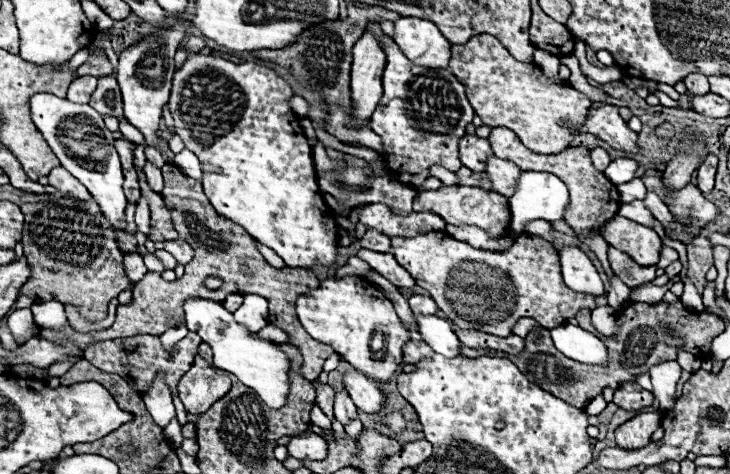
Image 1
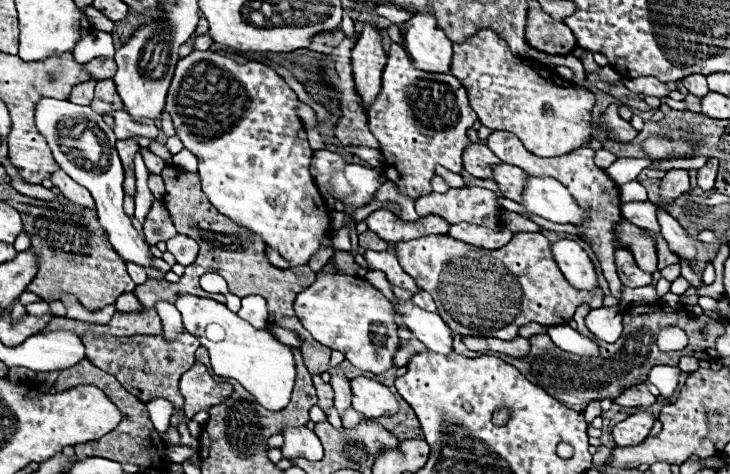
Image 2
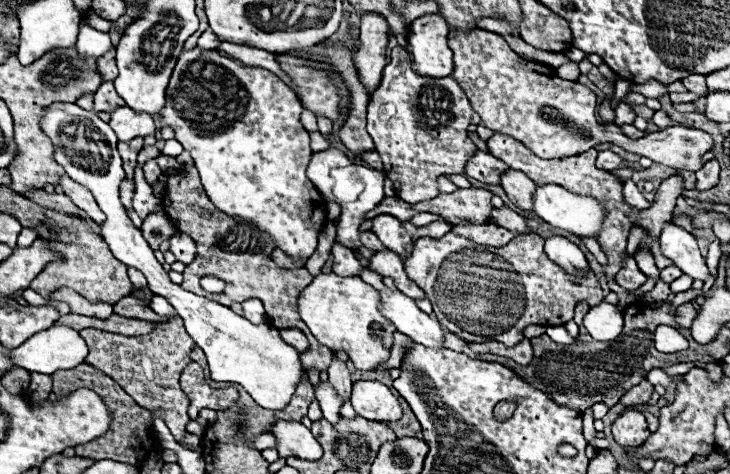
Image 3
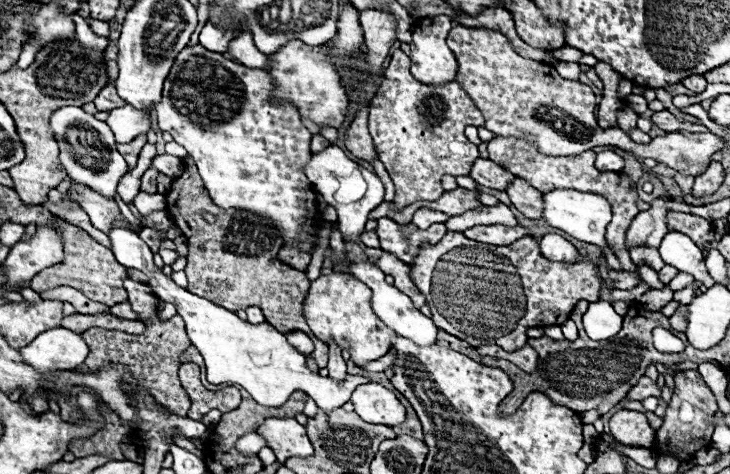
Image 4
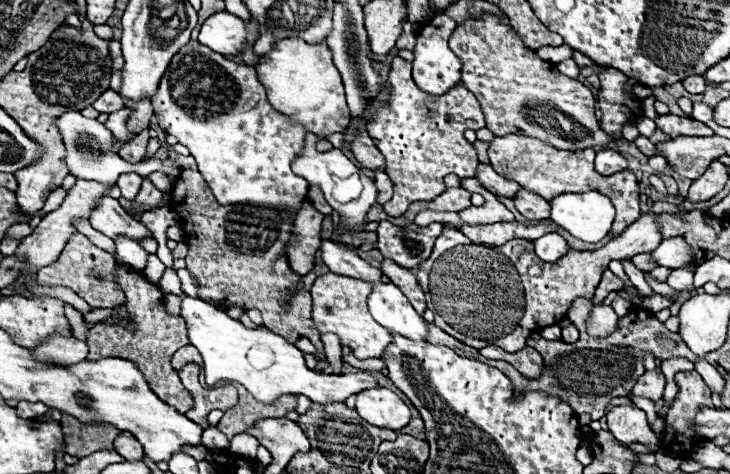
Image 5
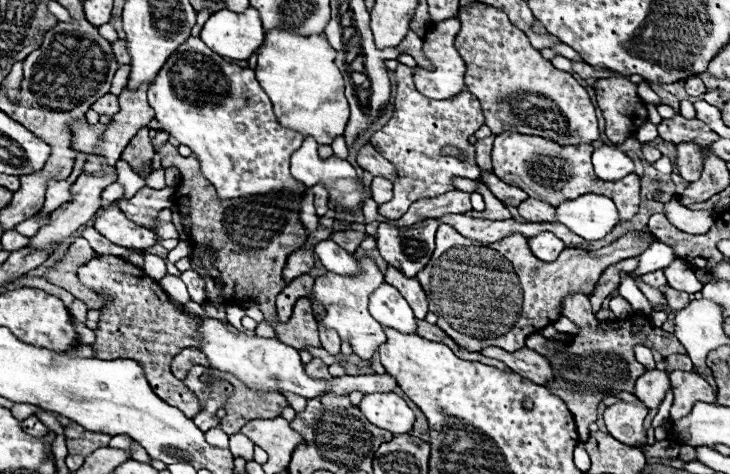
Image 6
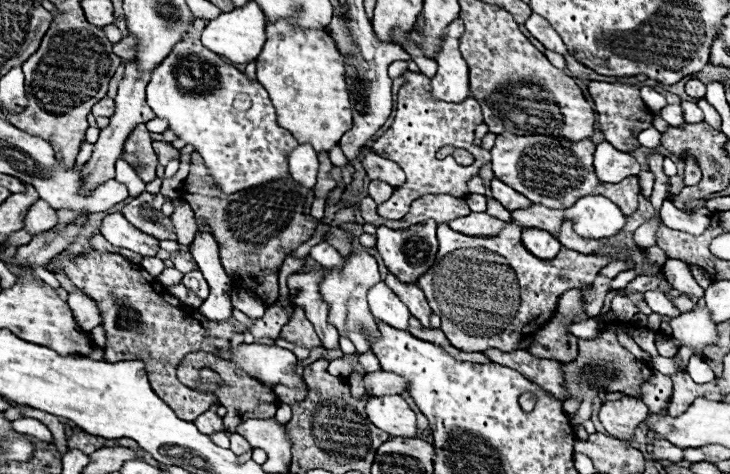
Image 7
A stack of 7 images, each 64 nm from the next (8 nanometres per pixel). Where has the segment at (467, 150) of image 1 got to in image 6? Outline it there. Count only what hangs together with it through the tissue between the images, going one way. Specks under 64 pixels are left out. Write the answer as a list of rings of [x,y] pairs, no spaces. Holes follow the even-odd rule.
[[[488,174],[488,176],[486,176],[486,182],[488,182],[490,192],[492,192],[500,202],[504,202],[504,204],[508,204],[508,206],[518,206],[520,202],[524,202],[524,198],[528,198],[520,188],[502,182],[502,180],[500,180],[498,176],[494,176],[494,174]]]

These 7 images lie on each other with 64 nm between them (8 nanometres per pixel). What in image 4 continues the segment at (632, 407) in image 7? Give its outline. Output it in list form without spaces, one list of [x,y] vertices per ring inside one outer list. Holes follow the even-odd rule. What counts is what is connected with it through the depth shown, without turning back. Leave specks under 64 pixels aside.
[[[618,410],[610,418],[610,434],[614,436],[614,440],[626,446],[656,446],[656,432],[650,428],[646,416],[638,410]]]

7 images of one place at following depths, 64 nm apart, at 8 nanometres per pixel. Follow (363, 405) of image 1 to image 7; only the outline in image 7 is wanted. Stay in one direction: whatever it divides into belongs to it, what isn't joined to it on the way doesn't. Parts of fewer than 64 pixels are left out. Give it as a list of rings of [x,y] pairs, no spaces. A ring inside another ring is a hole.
[[[374,396],[366,404],[366,414],[374,426],[392,436],[416,436],[416,414],[402,396]]]

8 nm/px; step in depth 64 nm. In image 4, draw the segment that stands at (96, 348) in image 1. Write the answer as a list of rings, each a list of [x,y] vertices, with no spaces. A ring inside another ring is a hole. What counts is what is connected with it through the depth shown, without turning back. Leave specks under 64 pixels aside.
[[[130,278],[124,280],[124,288],[128,292],[128,302],[132,304],[132,310],[140,316],[140,320],[144,322],[146,330],[144,334],[124,334],[120,330],[102,330],[102,328],[90,328],[86,332],[82,332],[82,338],[86,340],[86,344],[90,346],[90,354],[86,358],[86,366],[88,368],[100,368],[106,362],[122,362],[126,364],[134,378],[140,382],[140,386],[154,396],[154,400],[168,408],[170,412],[178,414],[178,416],[186,416],[188,408],[190,408],[190,398],[186,394],[186,390],[180,386],[178,380],[178,356],[180,352],[184,352],[190,344],[186,330],[184,330],[184,320],[180,316],[174,316],[170,320],[162,320],[158,318],[158,298],[156,294],[152,294],[152,290],[148,290],[148,284],[142,282],[134,282]]]

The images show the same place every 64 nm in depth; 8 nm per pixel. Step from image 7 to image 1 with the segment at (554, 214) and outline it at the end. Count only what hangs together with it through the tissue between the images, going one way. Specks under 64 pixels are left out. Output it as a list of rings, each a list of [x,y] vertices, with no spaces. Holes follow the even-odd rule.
[[[490,158],[486,162],[486,176],[492,180],[494,192],[510,198],[516,192],[516,174],[520,174],[520,168],[514,162]]]

